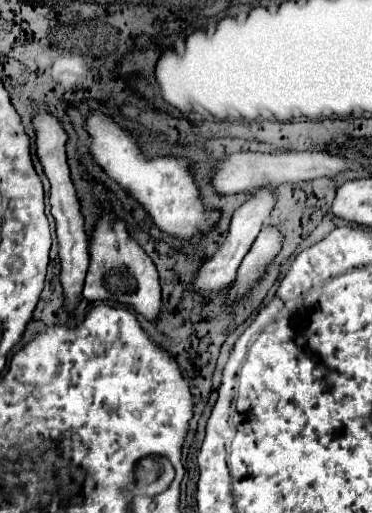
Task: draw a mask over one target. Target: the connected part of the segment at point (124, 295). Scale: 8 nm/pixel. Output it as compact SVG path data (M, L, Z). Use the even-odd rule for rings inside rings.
M103 213L103 217L99 219L95 227L89 255L91 255L91 263L87 269L87 279L85 279L85 289L83 289L85 299L117 301L121 305L131 307L135 313L143 315L147 321L159 319L161 285L159 285L157 269L153 261L147 257L147 253L141 249L141 245L129 237L125 223L113 221L111 213Z

